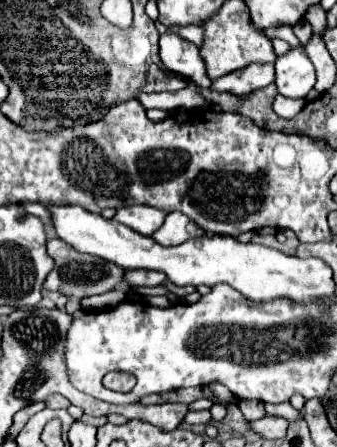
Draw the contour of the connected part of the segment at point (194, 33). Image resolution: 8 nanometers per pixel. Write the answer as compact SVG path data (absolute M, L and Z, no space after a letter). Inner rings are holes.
M173 26L173 28L169 28L169 32L179 34L183 40L189 40L189 42L193 42L193 44L199 44L201 38L203 38L203 28L201 28L201 26L185 26L185 28Z

